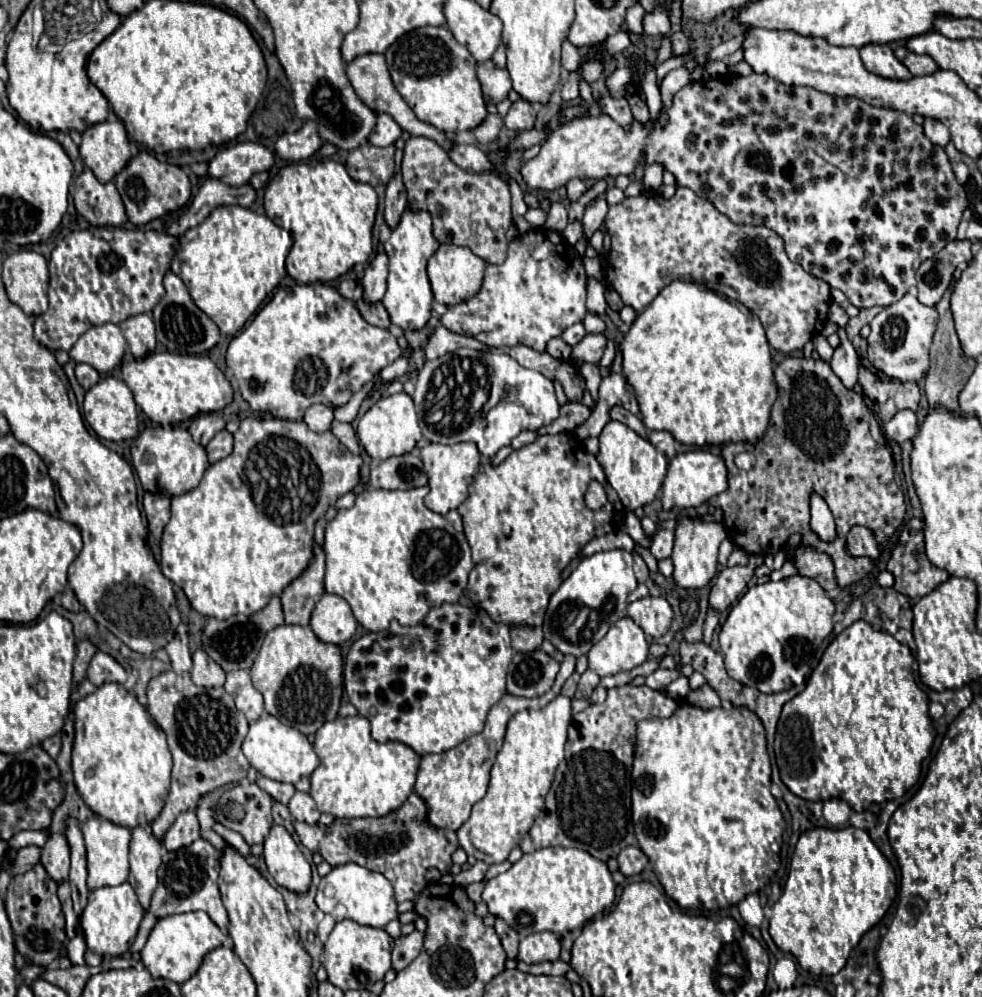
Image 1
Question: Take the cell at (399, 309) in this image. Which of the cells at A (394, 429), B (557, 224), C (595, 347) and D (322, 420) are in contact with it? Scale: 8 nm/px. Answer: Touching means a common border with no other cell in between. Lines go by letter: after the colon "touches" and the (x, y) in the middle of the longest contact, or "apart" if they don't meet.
A: apart
B: apart
C: apart
D: apart

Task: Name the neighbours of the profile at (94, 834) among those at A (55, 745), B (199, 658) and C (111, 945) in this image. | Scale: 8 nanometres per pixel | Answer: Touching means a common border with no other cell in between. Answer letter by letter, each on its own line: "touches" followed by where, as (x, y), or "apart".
A: apart
B: apart
C: touches (109, 886)

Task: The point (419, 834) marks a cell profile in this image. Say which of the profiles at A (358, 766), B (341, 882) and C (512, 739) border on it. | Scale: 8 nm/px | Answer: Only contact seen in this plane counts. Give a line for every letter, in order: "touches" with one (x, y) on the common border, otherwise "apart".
A: touches (372, 816)
B: touches (375, 872)
C: touches (457, 839)

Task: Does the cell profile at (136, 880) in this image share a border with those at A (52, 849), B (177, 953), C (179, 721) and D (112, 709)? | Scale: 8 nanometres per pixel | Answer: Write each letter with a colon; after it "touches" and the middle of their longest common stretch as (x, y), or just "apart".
A: apart
B: apart
C: touches (155, 834)
D: touches (139, 826)

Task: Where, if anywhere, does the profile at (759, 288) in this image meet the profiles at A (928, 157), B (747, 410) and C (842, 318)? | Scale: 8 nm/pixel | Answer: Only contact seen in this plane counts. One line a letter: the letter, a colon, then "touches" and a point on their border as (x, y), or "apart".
A: touches (758, 224)
B: touches (669, 284)
C: touches (828, 311)

